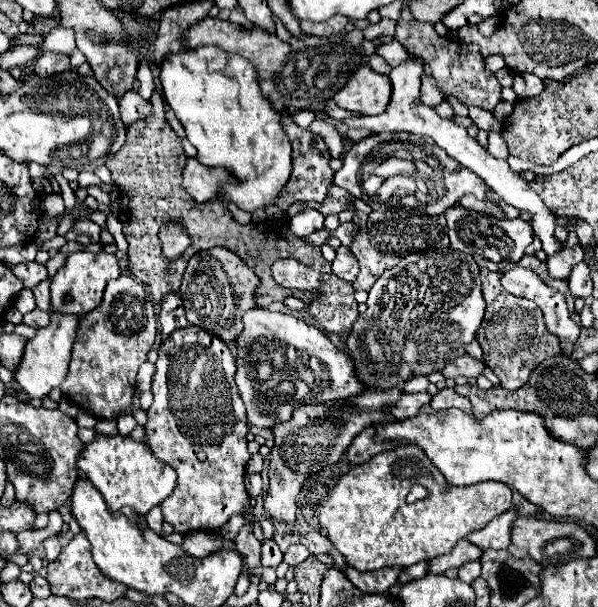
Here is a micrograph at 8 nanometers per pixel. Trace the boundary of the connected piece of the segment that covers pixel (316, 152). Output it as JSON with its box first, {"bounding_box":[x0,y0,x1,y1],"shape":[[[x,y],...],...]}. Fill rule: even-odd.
{"bounding_box":[277,112,333,210],"shape":[[[285,112],[285,116],[281,118],[283,130],[289,134],[291,144],[293,144],[293,172],[291,172],[291,180],[289,186],[285,186],[285,192],[277,198],[277,206],[287,210],[293,202],[323,202],[327,196],[329,186],[333,184],[333,170],[329,166],[331,154],[329,148],[325,144],[325,140],[317,134],[313,134],[309,128],[301,130],[295,122],[293,122],[293,114]]]}

